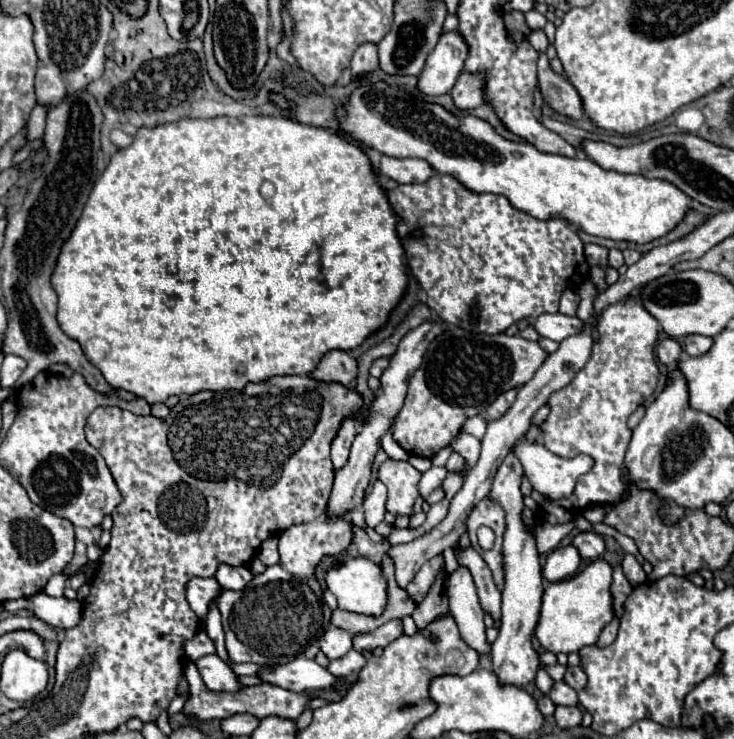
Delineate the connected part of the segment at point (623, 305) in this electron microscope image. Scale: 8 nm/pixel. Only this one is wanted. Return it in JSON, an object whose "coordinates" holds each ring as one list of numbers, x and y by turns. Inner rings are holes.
{"coordinates":[[642,287,636,295,606,307,598,317,600,341,592,347,592,357,586,367,574,377,570,385,554,391,548,399,552,411,542,427,542,443,548,451,560,457,576,457,588,453,594,459,594,467,578,477,574,495,564,501,556,501,568,511,582,511,588,505,614,505,620,501,626,485,630,483,628,469,624,465,624,453,630,443,632,431,626,421,630,413,652,397,660,371,654,357,658,341,658,321,642,305]]}

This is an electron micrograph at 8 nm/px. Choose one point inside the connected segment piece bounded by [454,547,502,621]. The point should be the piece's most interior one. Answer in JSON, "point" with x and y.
{"point":[489,594]}

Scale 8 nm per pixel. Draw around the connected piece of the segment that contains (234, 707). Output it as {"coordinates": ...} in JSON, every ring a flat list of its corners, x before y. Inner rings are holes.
{"coordinates":[[194,661,186,663,184,677,188,679,188,685,190,685,190,691,188,691,190,699,188,699,186,707,184,707,184,713,196,715,202,721,226,719,226,717,236,715,236,713,252,713,258,719,270,717,270,715,278,715,278,717,286,717,286,719,298,719,298,715,306,709,308,701,314,695,320,695,326,701,338,701,346,693,346,689,350,687,350,679,346,679,346,683,342,687,338,687,338,689,324,689,324,691,312,691,312,693,292,693,292,691,286,691,286,689,270,685,270,683,262,683,262,685,256,685,256,687,244,687,238,693,214,693,214,691,208,691,208,687,204,685,204,681,200,677,200,671,198,671]]}

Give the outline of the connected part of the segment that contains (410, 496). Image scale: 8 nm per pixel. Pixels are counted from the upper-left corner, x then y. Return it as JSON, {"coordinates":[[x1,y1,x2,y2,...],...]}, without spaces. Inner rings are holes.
{"coordinates":[[386,459,378,469,378,479,388,489,386,511,392,515,412,515,414,501,420,495,418,483,422,473,416,471,408,461]]}

